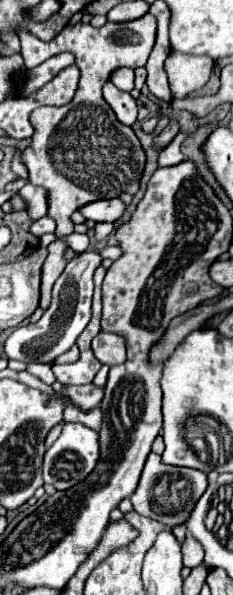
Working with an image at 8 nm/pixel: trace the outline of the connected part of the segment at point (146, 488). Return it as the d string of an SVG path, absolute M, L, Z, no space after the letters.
M151 452L145 462L139 486L129 498L131 498L133 510L137 514L159 520L161 524L175 528L175 526L185 524L189 520L189 516L191 516L197 500L203 496L205 488L207 488L207 474L203 474L201 470L193 470L193 468L169 466L161 460L159 454Z

